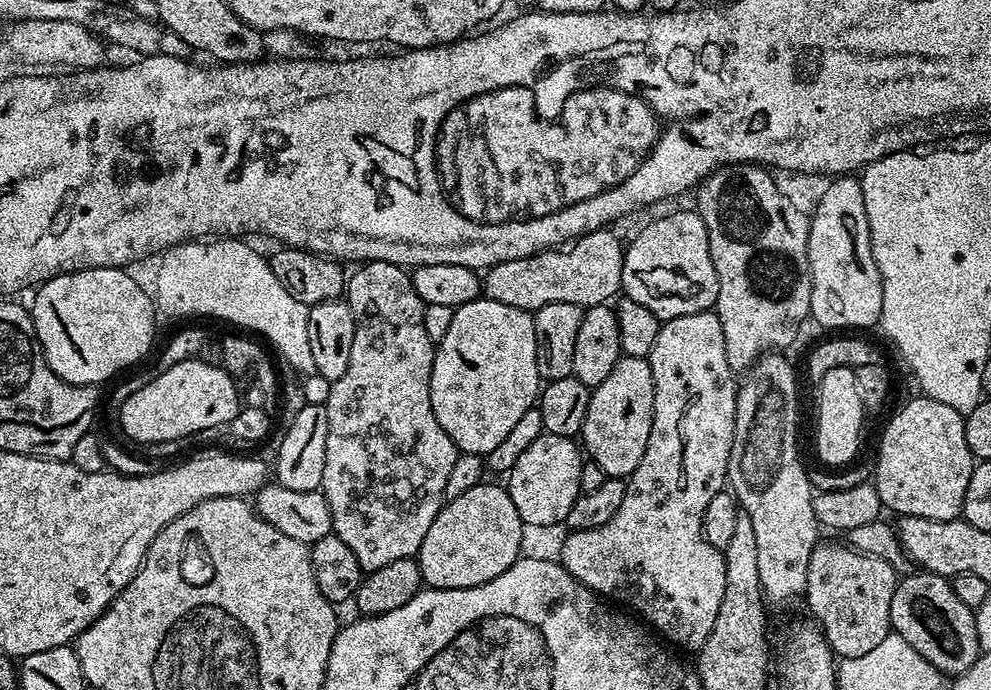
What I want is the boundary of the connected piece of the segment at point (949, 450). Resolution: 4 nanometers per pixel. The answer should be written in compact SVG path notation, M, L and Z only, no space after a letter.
M921 395L904 402L889 418L880 436L874 483L881 505L896 512L897 517L954 520L963 513L973 467L974 457L970 446L966 446L962 413Z

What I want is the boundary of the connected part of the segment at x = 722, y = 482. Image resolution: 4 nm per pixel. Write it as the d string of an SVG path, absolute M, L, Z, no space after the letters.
M712 310L698 314L686 314L673 320L663 321L658 330L658 338L654 338L654 346L646 359L654 374L654 418L650 430L650 442L646 442L646 454L642 454L642 462L638 462L632 475L627 477L626 498L622 498L622 506L618 506L614 518L610 518L610 522L597 528L578 530L577 532L569 531L564 545L560 548L558 560L578 582L582 582L590 591L595 592L601 598L607 598L609 601L617 600L617 602L612 602L631 610L637 617L642 618L643 623L653 633L663 637L669 645L681 644L684 648L698 650L704 645L706 638L710 638L710 630L714 630L714 618L718 618L718 606L722 606L722 594L726 594L724 554L721 549L710 546L710 542L704 540L704 511L706 506L710 506L710 498L714 498L714 494L723 492L726 488L730 450L734 446L734 430L736 429L738 380L732 371L730 362L726 362L726 342L722 338L722 322L718 322L715 311Z

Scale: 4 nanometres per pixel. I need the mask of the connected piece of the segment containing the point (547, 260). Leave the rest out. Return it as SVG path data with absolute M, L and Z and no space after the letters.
M601 230L577 236L563 250L535 252L526 258L498 262L483 273L483 299L533 314L542 306L550 306L550 302L574 302L574 306L585 310L608 304L622 288L624 250L625 245L622 240L620 244L612 230Z

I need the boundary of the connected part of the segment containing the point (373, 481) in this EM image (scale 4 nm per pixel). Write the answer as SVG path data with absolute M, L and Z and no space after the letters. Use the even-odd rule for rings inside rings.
M369 260L361 263L357 268L360 269L353 276L351 273L346 280L346 303L352 307L356 323L354 347L350 350L350 366L346 366L346 374L342 374L342 378L331 381L332 389L326 405L328 409L326 466L322 469L322 482L319 491L324 493L326 502L330 506L334 535L342 538L342 542L346 542L346 546L350 546L350 551L354 553L354 558L358 558L361 569L365 573L370 573L390 562L398 562L398 558L415 557L419 553L422 538L426 538L426 530L430 530L430 522L434 522L434 518L438 518L440 509L446 503L444 498L446 481L450 479L450 469L454 467L458 449L450 438L450 434L446 434L446 430L442 430L442 426L438 426L438 418L434 418L434 410L430 402L430 374L432 373L434 345L426 334L426 326L424 325L426 305L414 290L411 275L401 265L381 260Z

